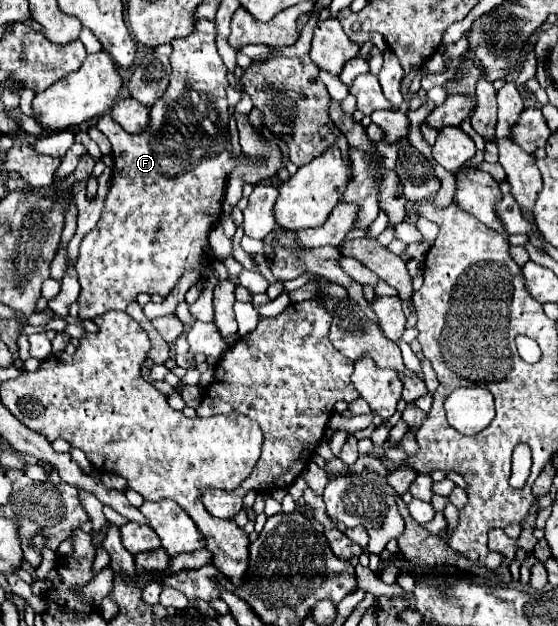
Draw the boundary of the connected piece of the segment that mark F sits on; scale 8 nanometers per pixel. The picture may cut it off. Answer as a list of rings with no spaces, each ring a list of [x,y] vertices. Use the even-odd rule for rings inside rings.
[[[196,21],[196,29],[188,37],[172,41],[172,47],[170,85],[162,101],[152,105],[146,131],[130,137],[114,137],[114,121],[108,113],[102,115],[96,123],[96,127],[112,143],[114,167],[102,217],[98,225],[88,235],[84,235],[76,261],[78,281],[82,287],[78,297],[82,319],[94,319],[96,315],[102,315],[110,309],[124,311],[138,293],[156,293],[166,297],[186,271],[204,275],[204,269],[208,267],[208,263],[202,261],[202,255],[208,255],[208,235],[222,213],[226,177],[234,165],[242,163],[242,157],[238,161],[230,159],[230,143],[226,131],[230,119],[226,101],[226,89],[230,87],[226,79],[228,71],[216,49],[216,21]],[[190,89],[210,97],[182,97],[182,93]]]

